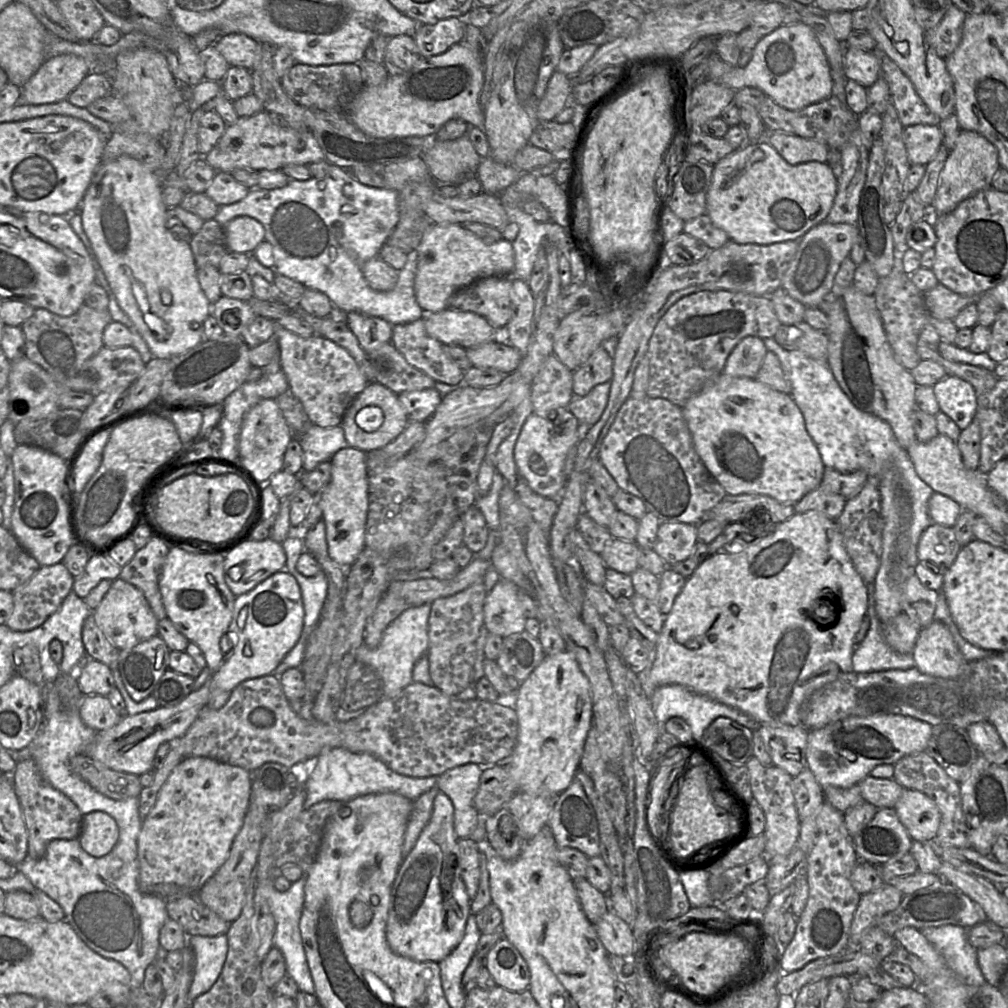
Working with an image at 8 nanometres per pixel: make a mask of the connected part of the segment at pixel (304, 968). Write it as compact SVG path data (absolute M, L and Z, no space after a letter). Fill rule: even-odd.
M303 875L297 881L291 883L285 892L279 892L274 887L274 882L266 885L266 899L275 919L276 928L274 946L283 954L286 963L287 974L295 981L300 991L315 994L314 982L306 959L299 923L305 900L306 876Z

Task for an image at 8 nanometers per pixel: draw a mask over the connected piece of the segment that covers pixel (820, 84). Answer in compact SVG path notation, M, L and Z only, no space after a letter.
M803 22L781 25L762 37L745 67L724 62L715 52L708 57L709 79L735 91L754 87L778 105L797 111L832 95L831 69L812 29Z

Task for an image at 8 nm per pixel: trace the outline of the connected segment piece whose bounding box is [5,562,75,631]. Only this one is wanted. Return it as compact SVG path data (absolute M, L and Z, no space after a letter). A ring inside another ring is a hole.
M63 562L40 566L28 581L12 591L13 611L5 624L15 631L29 631L40 626L59 609L66 596L73 590L74 579Z

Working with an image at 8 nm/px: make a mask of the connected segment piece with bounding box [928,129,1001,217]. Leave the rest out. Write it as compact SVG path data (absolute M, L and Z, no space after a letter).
M961 129L940 173L937 191L930 208L931 213L928 216L947 214L965 199L990 187L1000 167L998 150L989 140L978 132Z

